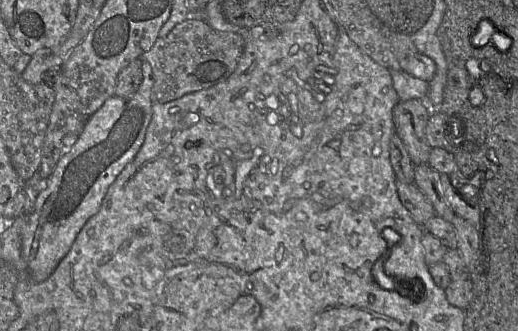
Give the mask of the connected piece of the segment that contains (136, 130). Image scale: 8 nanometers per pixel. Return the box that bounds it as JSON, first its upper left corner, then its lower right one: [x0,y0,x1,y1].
[21,60,154,282]

